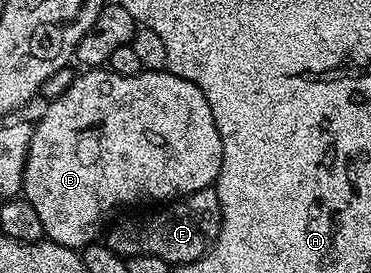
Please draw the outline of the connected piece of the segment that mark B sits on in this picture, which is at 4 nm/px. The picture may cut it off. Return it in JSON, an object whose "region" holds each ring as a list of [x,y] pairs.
{"region":[[[95,66],[90,70],[83,70],[83,73],[80,71],[70,88],[60,96],[54,97],[48,104],[51,105],[44,110],[39,125],[36,123],[31,130],[31,141],[29,142],[27,161],[23,171],[21,192],[33,206],[33,210],[37,210],[37,214],[41,218],[44,237],[52,240],[55,244],[82,250],[88,244],[96,243],[104,235],[105,229],[116,219],[115,212],[121,211],[122,208],[131,208],[134,204],[145,203],[146,200],[170,202],[176,198],[188,196],[197,190],[212,187],[221,174],[223,147],[221,146],[221,134],[217,130],[217,122],[213,122],[213,110],[209,110],[209,102],[205,102],[205,94],[201,94],[201,90],[197,90],[197,86],[193,86],[193,82],[189,82],[180,76],[174,76],[171,72],[144,70],[137,73],[136,76],[122,76],[106,67]]]}

